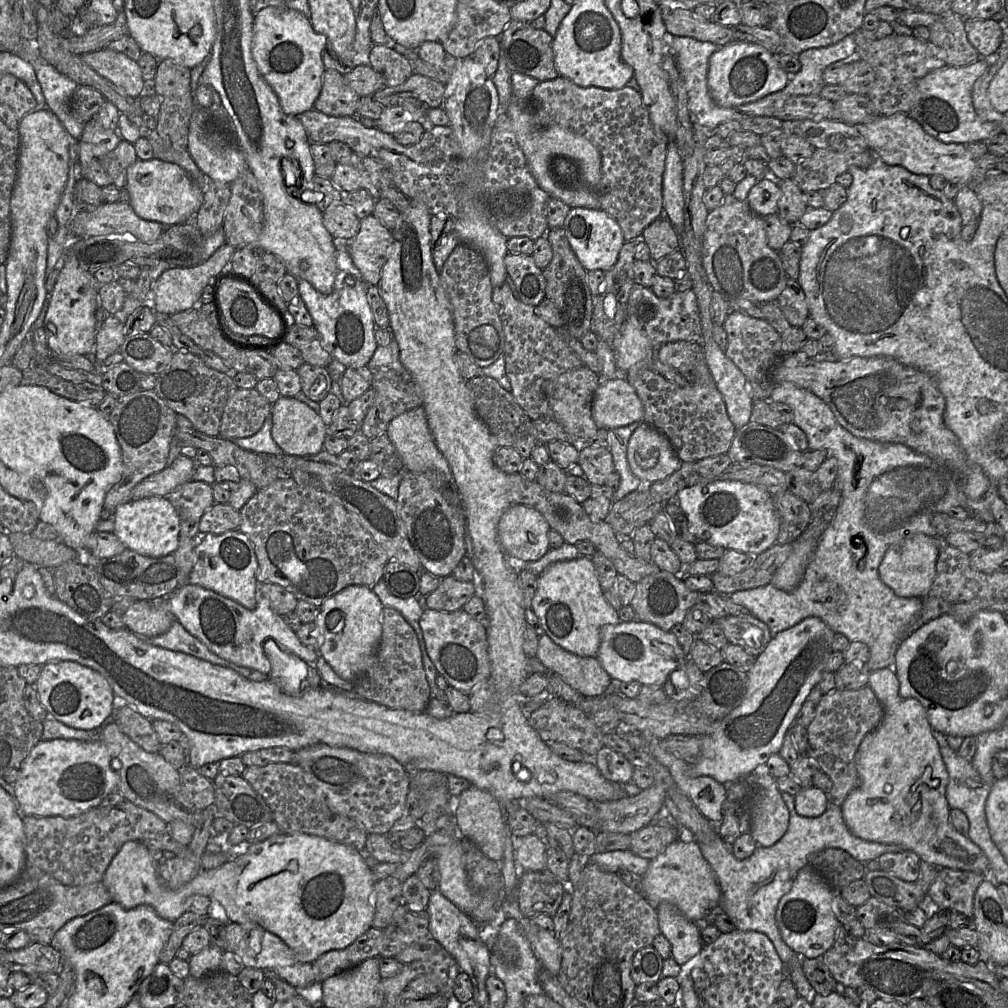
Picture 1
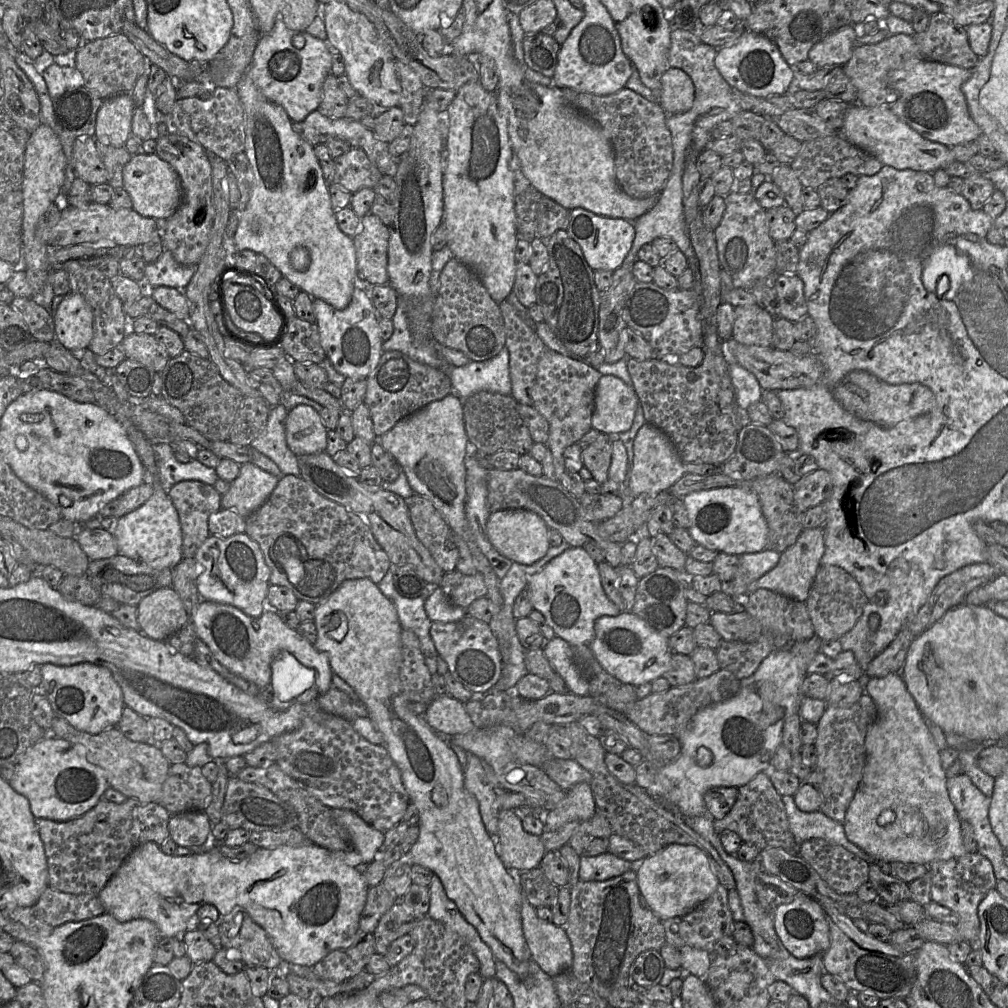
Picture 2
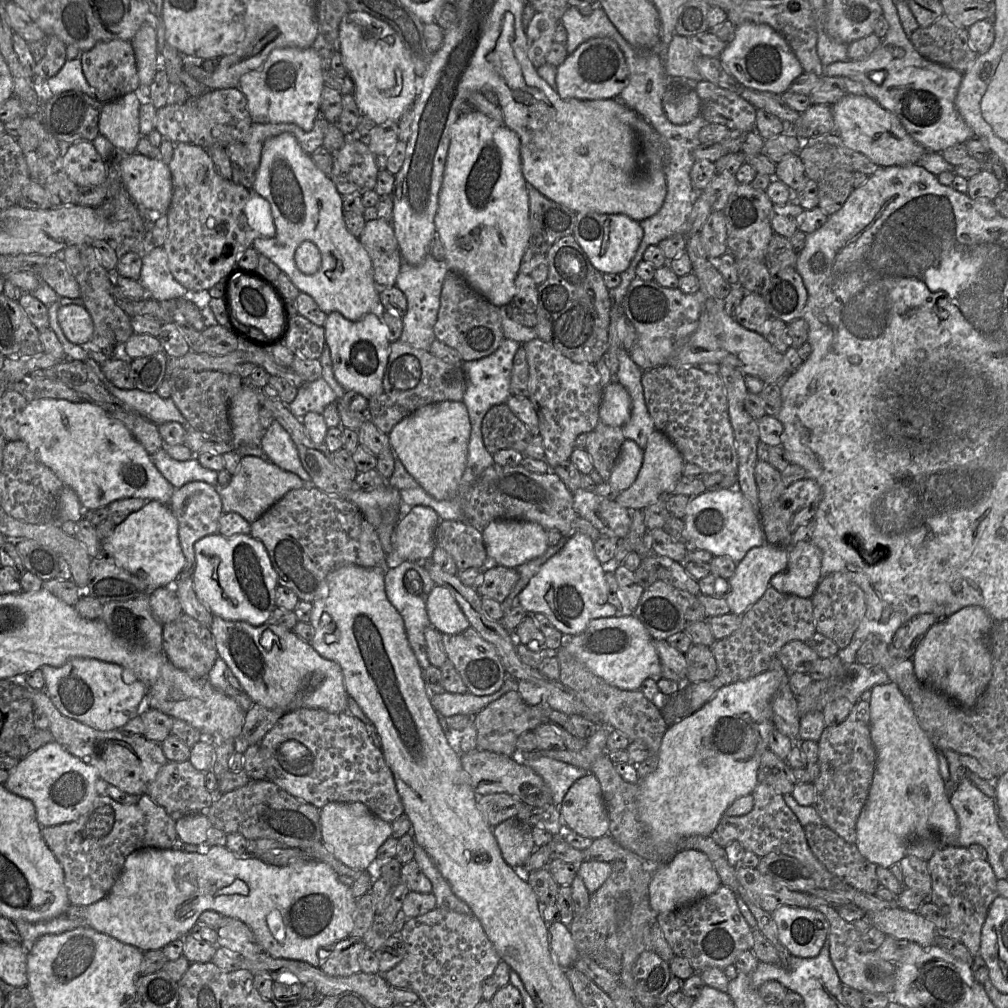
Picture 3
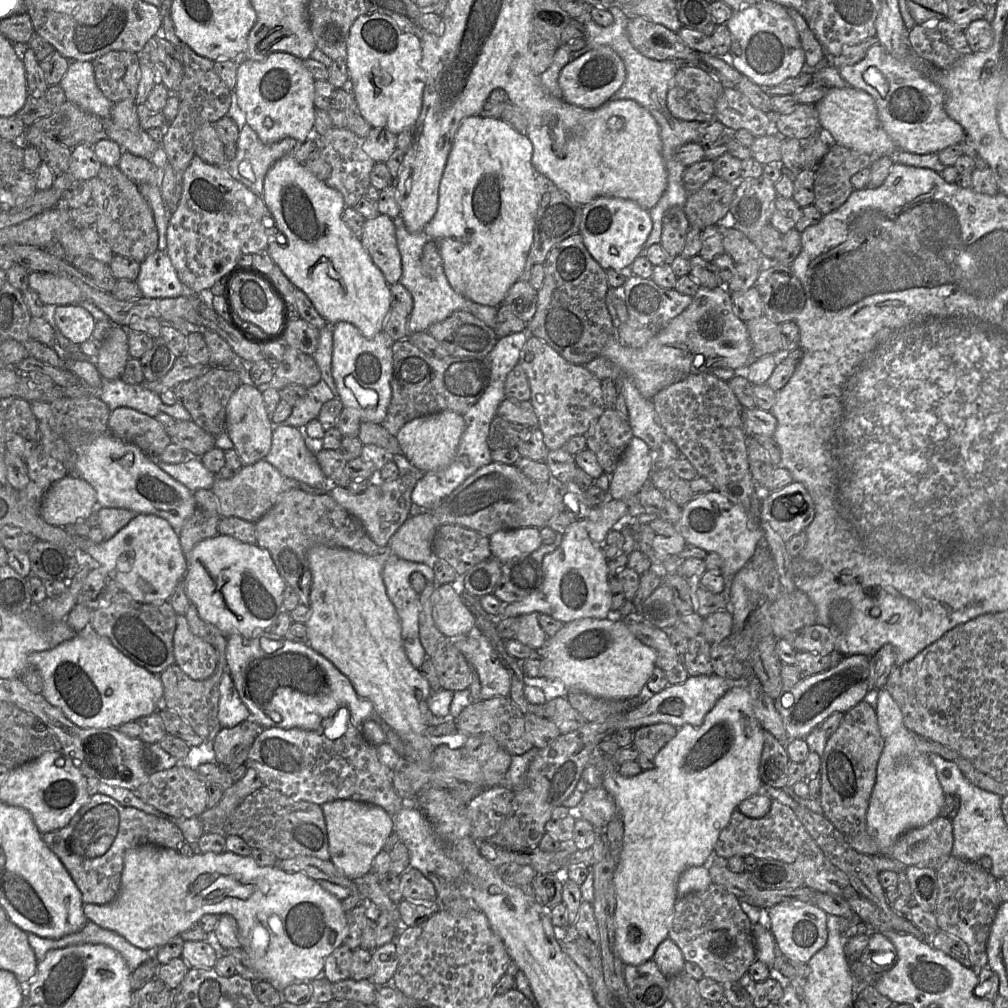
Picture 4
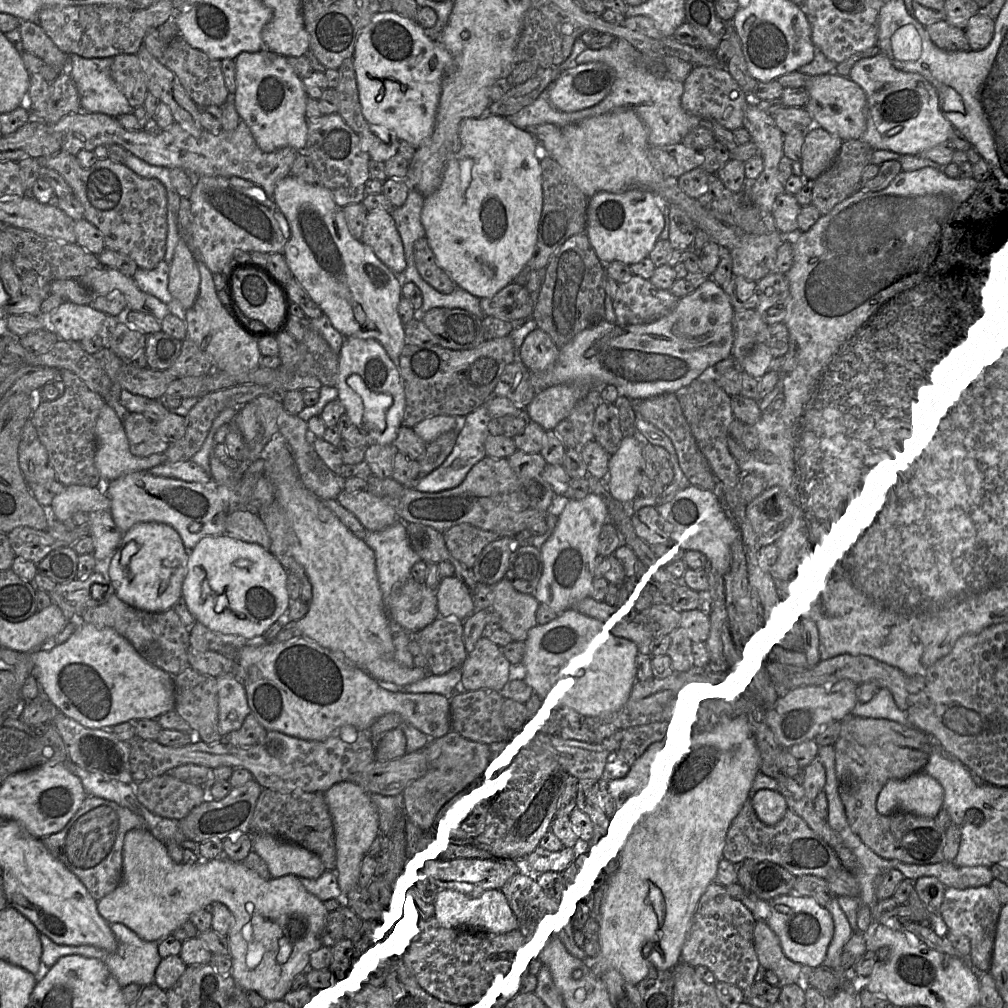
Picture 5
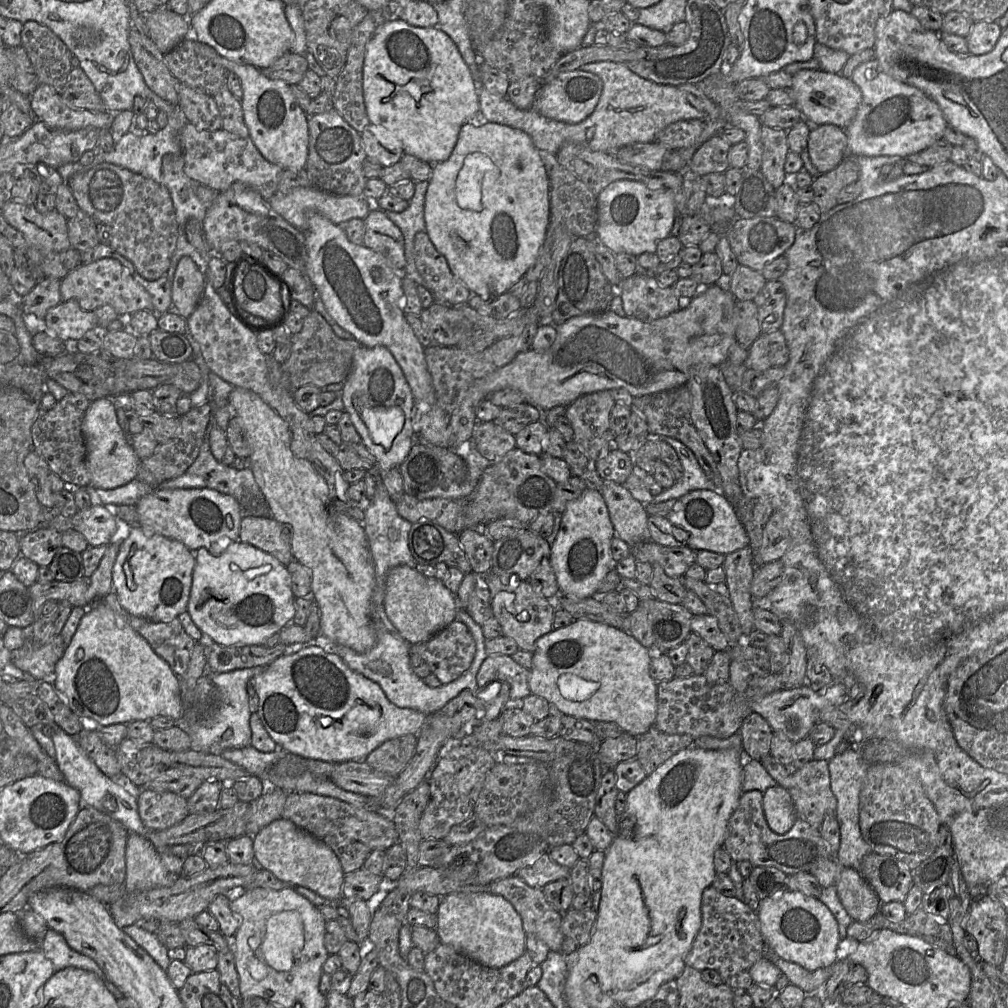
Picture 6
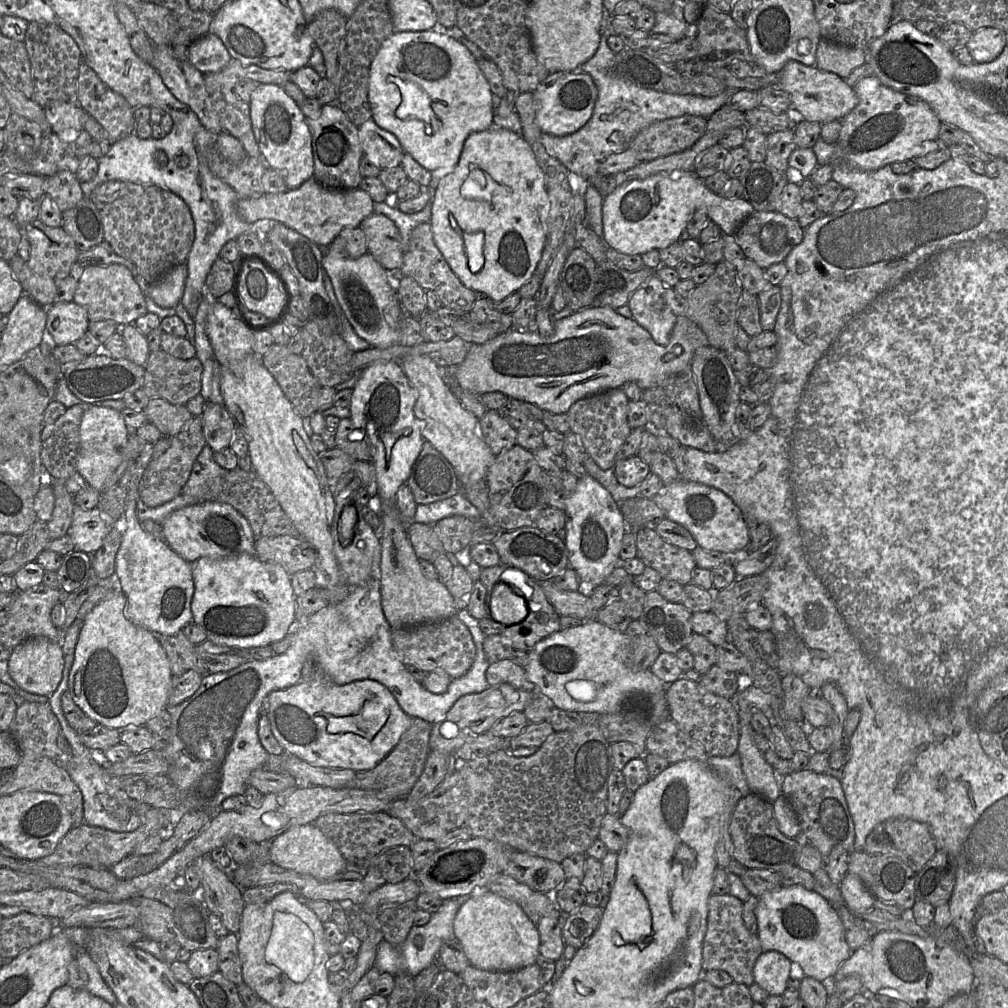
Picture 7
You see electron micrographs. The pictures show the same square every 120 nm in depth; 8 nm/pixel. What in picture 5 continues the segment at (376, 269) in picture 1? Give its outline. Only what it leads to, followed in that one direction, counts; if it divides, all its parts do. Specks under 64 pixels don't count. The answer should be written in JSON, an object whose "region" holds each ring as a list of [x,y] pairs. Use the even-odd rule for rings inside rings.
{"region":[[[368,212],[361,241],[396,275],[406,269],[404,246],[391,213]]]}

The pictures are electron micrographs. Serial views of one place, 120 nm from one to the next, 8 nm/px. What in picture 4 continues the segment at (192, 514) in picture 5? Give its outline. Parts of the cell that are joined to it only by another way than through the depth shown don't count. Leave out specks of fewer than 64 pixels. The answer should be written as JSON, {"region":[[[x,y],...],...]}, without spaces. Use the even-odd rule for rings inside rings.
{"region":[[[107,431],[106,433],[102,434],[98,438],[96,438],[88,448],[86,448],[82,454],[77,458],[76,464],[75,464],[75,474],[69,474],[69,475],[77,475],[80,478],[87,481],[96,491],[97,496],[97,503],[101,505],[101,507],[105,508],[125,508],[128,510],[133,511],[135,514],[152,514],[156,515],[158,517],[161,517],[169,522],[169,524],[172,526],[174,531],[177,534],[180,534],[180,531],[185,523],[185,521],[192,516],[192,514],[195,511],[195,500],[193,496],[193,492],[190,491],[188,488],[186,488],[183,484],[173,479],[169,474],[165,473],[163,470],[161,470],[157,465],[157,460],[155,458],[151,458],[148,455],[146,455],[142,450],[140,450],[137,446],[134,444],[128,443],[119,437],[115,436],[110,431]]]}

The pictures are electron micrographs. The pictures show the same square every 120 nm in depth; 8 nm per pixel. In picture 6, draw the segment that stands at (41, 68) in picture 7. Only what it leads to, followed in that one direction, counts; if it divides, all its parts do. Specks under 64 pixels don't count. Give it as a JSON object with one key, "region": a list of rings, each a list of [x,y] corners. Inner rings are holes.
{"region":[[[28,21],[23,24],[21,46],[26,50],[32,62],[38,77],[39,85],[50,85],[61,95],[73,69],[71,58],[74,55],[66,44],[47,26],[39,24],[36,21]]]}

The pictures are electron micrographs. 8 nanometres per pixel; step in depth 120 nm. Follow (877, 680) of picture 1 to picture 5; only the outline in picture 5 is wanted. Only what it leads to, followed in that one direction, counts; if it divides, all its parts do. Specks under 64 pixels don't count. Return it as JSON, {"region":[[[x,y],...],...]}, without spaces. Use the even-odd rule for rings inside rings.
{"region":[[[920,771],[902,780],[889,780],[877,797],[876,809],[884,816],[906,812],[934,819],[942,808],[943,798],[941,784]]]}

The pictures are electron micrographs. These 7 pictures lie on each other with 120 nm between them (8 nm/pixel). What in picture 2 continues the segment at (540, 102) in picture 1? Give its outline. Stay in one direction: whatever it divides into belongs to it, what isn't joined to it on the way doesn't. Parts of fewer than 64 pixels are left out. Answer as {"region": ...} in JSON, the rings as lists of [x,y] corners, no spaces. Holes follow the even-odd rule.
{"region":[[[569,88],[561,91],[566,102],[597,124],[609,139],[615,155],[615,175],[620,188],[636,199],[660,194],[673,167],[672,137],[661,105],[627,88],[609,95],[595,95]]]}

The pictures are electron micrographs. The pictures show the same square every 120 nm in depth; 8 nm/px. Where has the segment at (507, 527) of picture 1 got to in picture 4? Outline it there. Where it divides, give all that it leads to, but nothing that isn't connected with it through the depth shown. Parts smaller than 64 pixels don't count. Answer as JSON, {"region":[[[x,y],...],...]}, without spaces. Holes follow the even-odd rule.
{"region":[[[523,527],[512,530],[501,530],[489,536],[492,556],[505,563],[513,558],[530,555],[543,543],[540,529]]]}

